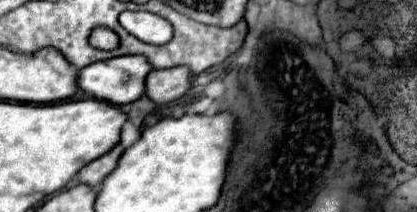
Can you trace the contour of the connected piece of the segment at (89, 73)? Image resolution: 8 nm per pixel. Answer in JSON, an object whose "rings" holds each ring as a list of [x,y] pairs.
{"rings":[[[118,56],[118,58],[94,62],[82,68],[78,74],[78,86],[82,92],[98,100],[104,100],[110,104],[130,104],[146,92],[146,76],[150,70],[152,66],[148,64],[148,60],[144,60],[144,56]]]}

